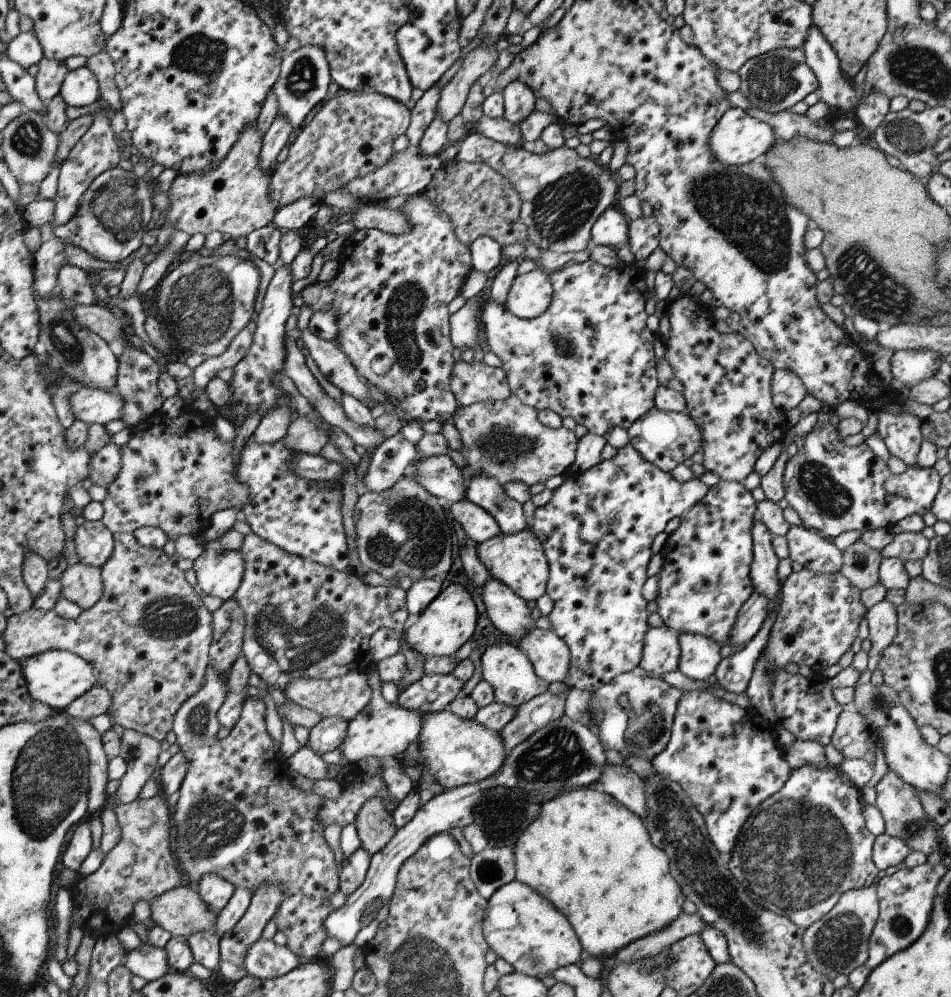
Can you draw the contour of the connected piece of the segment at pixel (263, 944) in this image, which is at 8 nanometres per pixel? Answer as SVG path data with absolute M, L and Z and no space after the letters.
M260 939L251 946L245 966L248 975L264 980L285 975L303 962L287 945L279 946L272 939Z

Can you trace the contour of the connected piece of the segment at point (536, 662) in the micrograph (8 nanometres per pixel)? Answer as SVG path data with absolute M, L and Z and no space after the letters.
M534 625L515 643L528 655L535 673L542 680L548 684L567 680L571 652L564 639L553 630L540 629Z

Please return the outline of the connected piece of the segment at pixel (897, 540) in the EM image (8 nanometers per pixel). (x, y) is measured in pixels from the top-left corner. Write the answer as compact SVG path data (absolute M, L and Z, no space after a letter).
M920 533L895 534L894 541L881 550L884 559L923 560L929 551L929 540Z

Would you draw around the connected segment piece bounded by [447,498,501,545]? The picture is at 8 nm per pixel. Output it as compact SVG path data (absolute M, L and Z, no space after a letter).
M464 498L456 501L449 510L452 522L458 522L465 534L478 545L501 533L496 519L481 506Z

